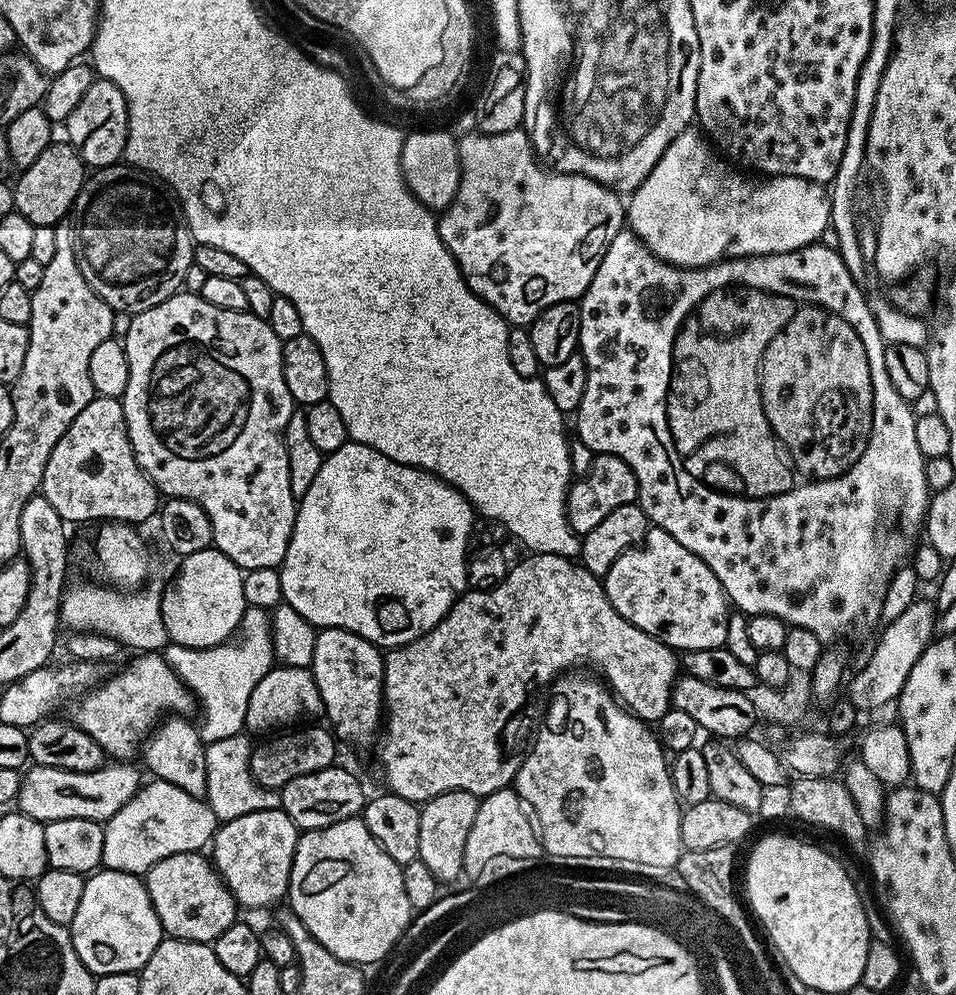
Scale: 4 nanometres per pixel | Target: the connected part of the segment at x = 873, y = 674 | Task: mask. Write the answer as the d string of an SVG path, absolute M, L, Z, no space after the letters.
M917 598L898 618L883 625L884 633L872 652L872 657L864 664L864 669L852 680L850 702L858 710L864 708L884 708L888 703L899 701L902 686L914 670L914 662L928 649L936 632L936 606L931 599Z

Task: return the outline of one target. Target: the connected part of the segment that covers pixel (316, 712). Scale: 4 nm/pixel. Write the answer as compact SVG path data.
M273 666L266 678L262 678L258 686L254 686L254 694L250 694L250 706L246 706L244 728L247 731L272 734L277 730L292 730L309 722L319 721L316 719L323 716L322 694L318 694L318 682L314 682L311 671L308 668Z

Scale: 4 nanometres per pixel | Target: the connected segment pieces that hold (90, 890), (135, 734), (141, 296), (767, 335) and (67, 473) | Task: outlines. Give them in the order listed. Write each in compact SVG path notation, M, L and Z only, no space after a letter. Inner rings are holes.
M97 870L85 879L82 902L70 925L72 945L93 977L119 972L139 972L158 950L166 933L150 902L147 883L131 872Z
M159 651L133 655L133 660L121 672L107 677L95 688L85 692L75 701L76 709L70 713L72 723L77 724L109 757L128 762L141 751L145 739L152 735L161 720L174 715L185 718L194 712L194 697L164 661Z
M124 162L95 169L84 181L70 220L74 225L72 233L76 239L76 258L80 261L82 278L86 278L90 290L94 290L102 302L112 307L113 313L126 311L135 314L150 310L150 306L166 302L166 298L183 289L186 270L190 270L193 263L192 231L188 229L175 192L151 172L142 172Z
M622 230L610 242L606 254L602 254L602 262L590 282L590 286L580 297L580 346L578 351L586 362L586 391L582 393L582 402L576 408L574 419L576 419L576 432L580 435L580 440L589 448L589 453L614 454L634 470L634 478L638 482L640 495L638 503L641 510L648 515L649 521L655 527L666 530L686 550L690 550L718 578L718 582L724 587L724 595L730 601L733 609L739 610L748 616L757 616L769 612L771 616L777 616L785 624L794 628L805 628L810 630L821 642L832 642L837 638L844 638L847 632L852 632L856 624L861 624L864 628L872 628L879 625L880 611L883 606L883 599L886 598L888 584L892 580L902 561L913 551L914 541L912 539L921 535L924 527L924 518L928 515L928 501L930 493L926 482L926 463L923 454L918 450L918 442L914 439L914 426L916 425L917 413L912 412L913 405L904 400L894 390L890 382L890 374L886 374L886 358L884 357L885 342L880 337L880 331L876 325L876 319L872 313L869 301L864 300L865 289L850 278L850 270L846 270L846 262L842 262L839 252L835 247L824 245L824 242L808 244L804 248L799 248L793 252L783 252L782 254L770 254L769 256L750 256L747 258L733 258L731 260L721 260L714 264L708 264L704 268L675 268L673 264L668 264L664 260L659 260L653 252L648 249L641 240L636 237L631 230ZM887 512L896 512L896 532L892 529L892 524L888 521Z
M93 396L86 410L70 422L46 462L42 495L72 526L88 524L91 520L140 526L143 520L157 515L156 487L136 464L124 405L117 397Z

